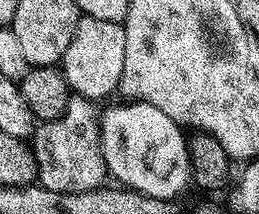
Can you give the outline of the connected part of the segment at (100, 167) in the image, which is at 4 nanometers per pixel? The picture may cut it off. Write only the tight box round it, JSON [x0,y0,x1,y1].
[38,98,106,191]

